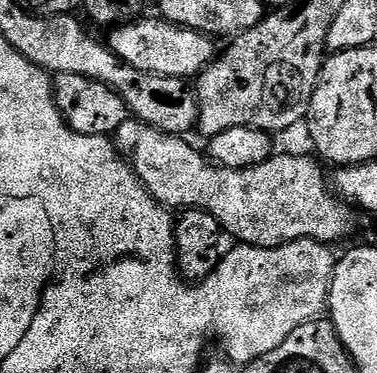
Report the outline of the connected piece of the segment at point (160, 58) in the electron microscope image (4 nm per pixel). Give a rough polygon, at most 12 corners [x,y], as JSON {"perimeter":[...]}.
{"perimeter":[[163,18],[111,29],[118,58],[153,76],[195,78],[213,37]]}

